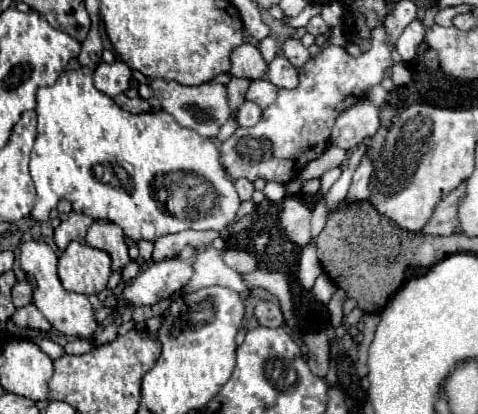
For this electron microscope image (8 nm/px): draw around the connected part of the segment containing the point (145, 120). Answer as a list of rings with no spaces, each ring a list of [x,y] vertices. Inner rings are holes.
[[[90,68],[66,70],[54,86],[38,88],[36,92],[38,134],[30,158],[30,176],[36,184],[38,200],[30,218],[38,224],[48,220],[58,200],[70,200],[74,212],[84,212],[90,218],[108,218],[120,224],[126,236],[134,240],[156,240],[164,234],[182,230],[230,230],[234,228],[240,206],[234,180],[220,164],[220,152],[212,138],[200,136],[190,128],[180,126],[168,112],[130,114],[114,104],[94,86]],[[160,172],[196,172],[212,184],[216,196],[208,196],[204,216],[180,220],[160,212],[156,196],[152,196],[152,180]]]

